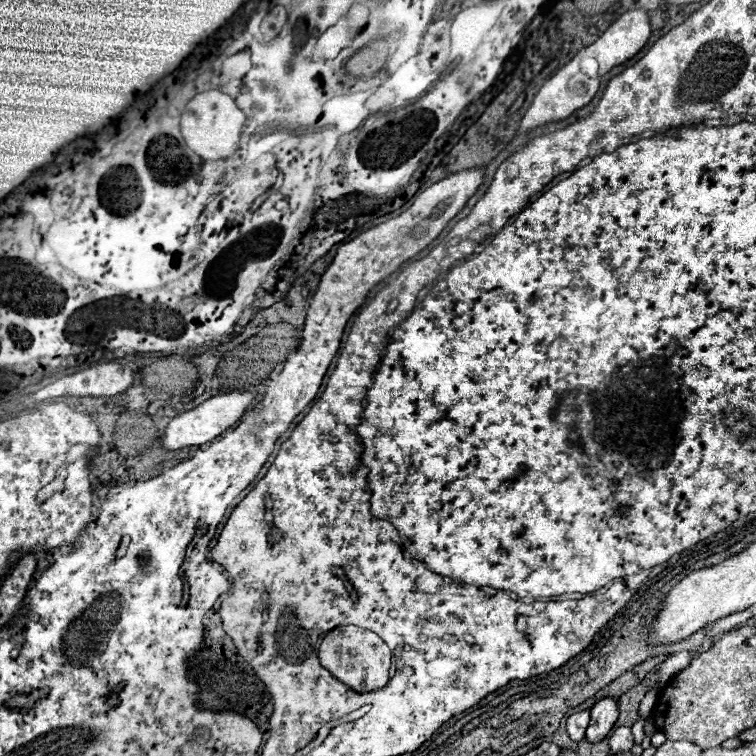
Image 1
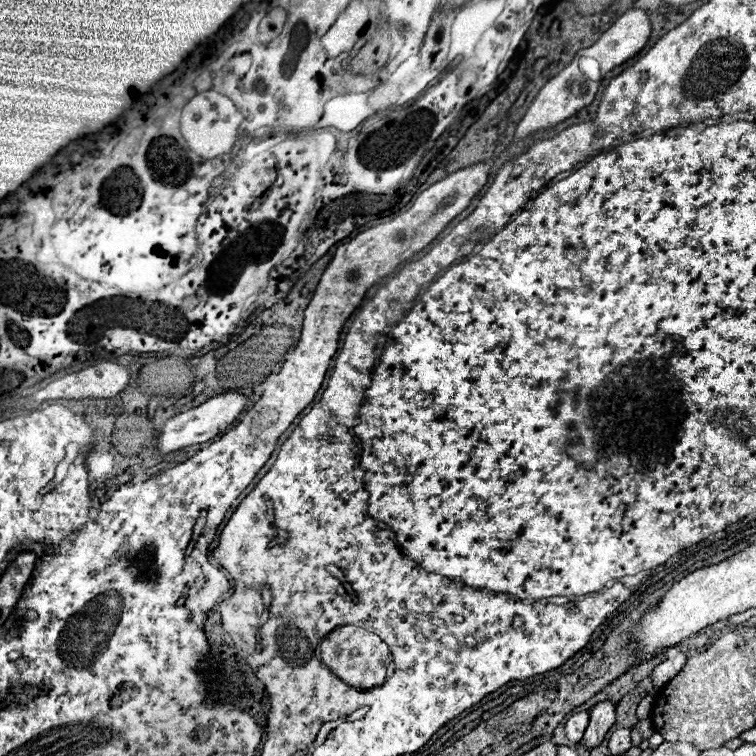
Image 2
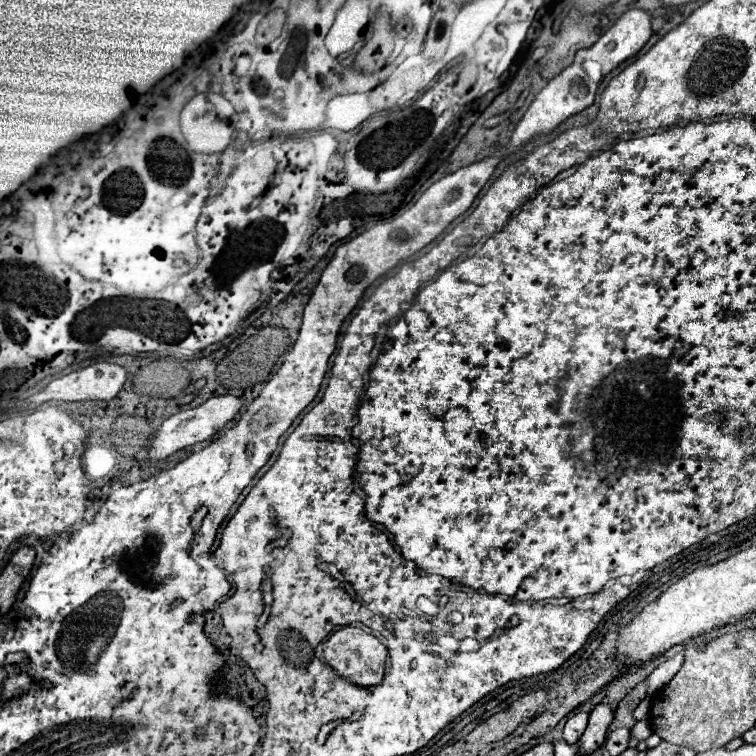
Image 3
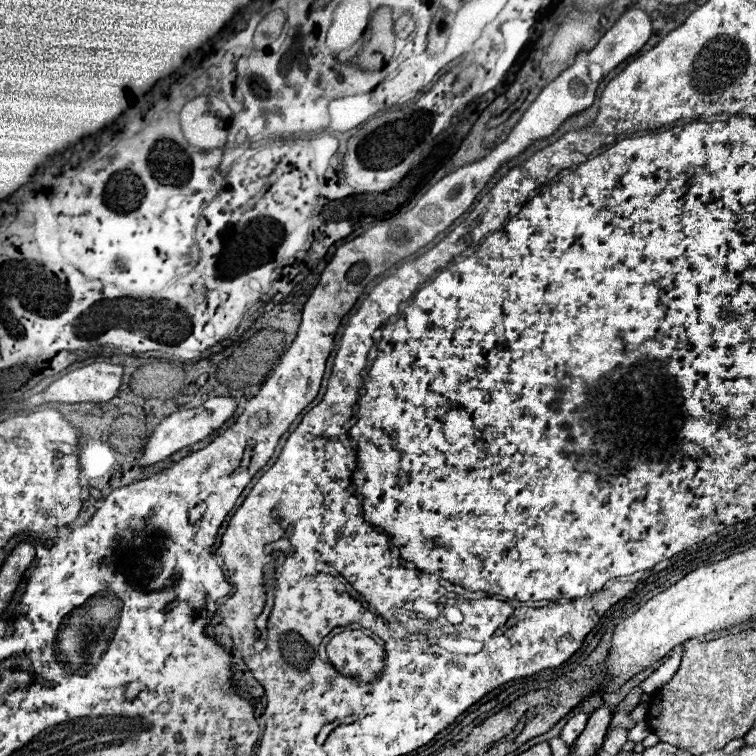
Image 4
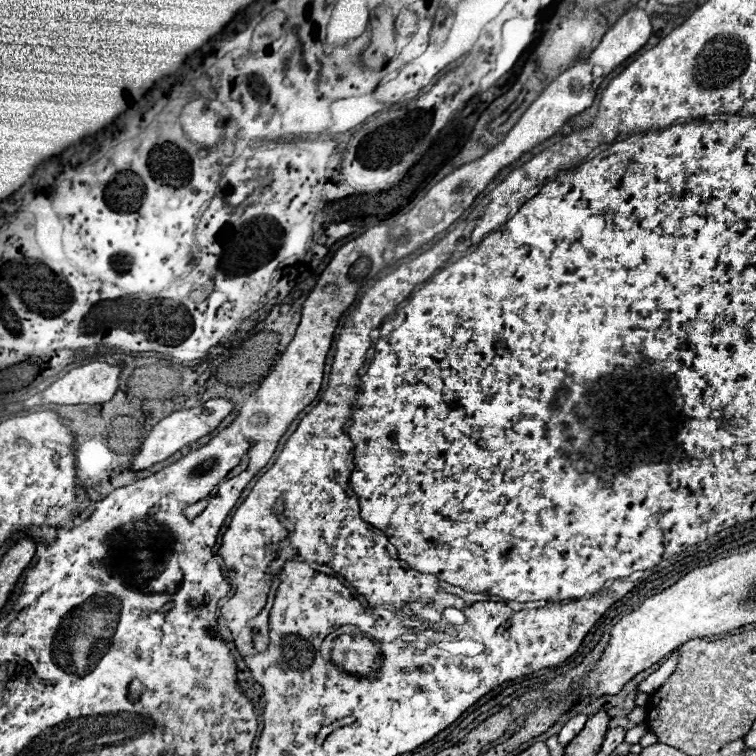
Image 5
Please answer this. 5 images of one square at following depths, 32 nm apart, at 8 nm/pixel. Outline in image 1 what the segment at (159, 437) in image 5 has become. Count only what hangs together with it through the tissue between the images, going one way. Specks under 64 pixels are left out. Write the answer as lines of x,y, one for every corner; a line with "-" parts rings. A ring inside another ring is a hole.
256,392
218,394
218,396
202,402
200,406
178,414
176,418
170,420
170,424
166,428
166,434
162,436
162,448
166,448
166,450
180,450
180,448
200,446
200,444
206,444
206,442
214,440
216,436
220,436
224,430
228,430
230,426
234,426
242,418
242,414
254,402
254,398
256,398

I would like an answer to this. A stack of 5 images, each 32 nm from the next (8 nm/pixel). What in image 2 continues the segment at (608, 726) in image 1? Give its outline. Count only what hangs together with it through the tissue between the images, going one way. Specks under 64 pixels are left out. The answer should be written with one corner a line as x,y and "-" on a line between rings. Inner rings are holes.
604,700
604,702
598,702
592,710
590,710
590,724
584,732
584,738
582,742
588,746
588,748
594,748
598,744
602,744
602,740
606,738
608,730
612,728
616,720
616,704
610,702
610,700

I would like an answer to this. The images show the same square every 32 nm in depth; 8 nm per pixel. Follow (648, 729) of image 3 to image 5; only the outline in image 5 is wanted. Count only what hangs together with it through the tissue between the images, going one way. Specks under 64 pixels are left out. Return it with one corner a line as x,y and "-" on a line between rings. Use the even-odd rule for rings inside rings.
642,722
626,732
624,743
636,744
647,732
647,725

